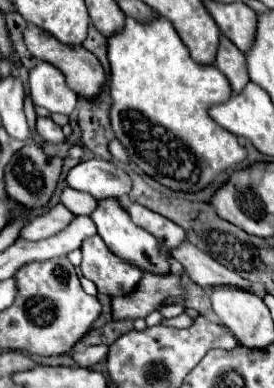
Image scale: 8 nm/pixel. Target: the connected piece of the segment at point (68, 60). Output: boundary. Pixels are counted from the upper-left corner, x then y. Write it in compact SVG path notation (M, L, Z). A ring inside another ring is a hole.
M27 26L25 32L23 32L23 38L25 38L25 44L27 44L29 52L37 60L45 60L45 62L51 62L53 66L57 66L65 74L69 88L73 88L77 94L93 96L101 90L101 86L105 82L105 72L103 72L99 60L95 60L95 56L91 52L87 52L81 46L65 46L59 40L55 40L49 32L43 32L41 28L35 28L35 26Z

